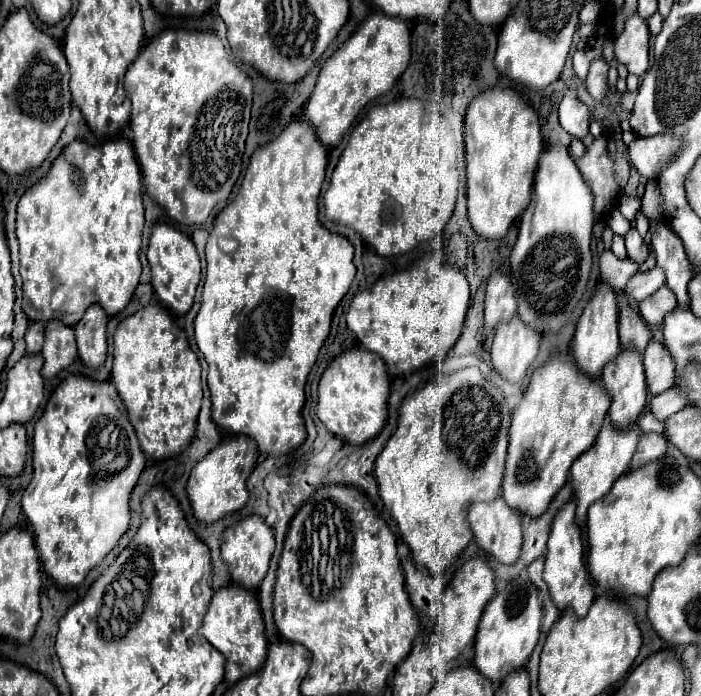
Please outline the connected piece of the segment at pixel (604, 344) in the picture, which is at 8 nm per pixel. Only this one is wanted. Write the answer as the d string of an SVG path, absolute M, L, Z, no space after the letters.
M600 282L576 322L576 332L572 338L572 356L584 374L600 376L604 364L612 362L618 356L618 352L620 352L620 340L618 340L616 294L612 288L608 288L608 284Z

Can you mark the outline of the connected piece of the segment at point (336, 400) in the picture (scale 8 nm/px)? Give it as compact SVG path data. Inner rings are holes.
M350 348L336 356L324 370L318 384L316 416L338 438L350 444L372 440L386 422L386 400L390 394L390 378L384 362L362 348Z

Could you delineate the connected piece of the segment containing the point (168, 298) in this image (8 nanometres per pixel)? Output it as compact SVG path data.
M156 224L150 234L146 258L152 270L152 286L160 302L174 314L186 314L194 302L194 292L200 282L200 258L192 238L168 224Z

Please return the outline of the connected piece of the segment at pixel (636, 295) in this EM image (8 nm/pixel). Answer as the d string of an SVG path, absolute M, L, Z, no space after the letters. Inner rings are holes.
M654 266L650 272L646 274L634 274L632 280L628 282L628 286L624 288L624 292L628 292L628 296L632 296L634 300L642 302L644 298L652 296L658 288L662 288L666 284L664 280L664 270L660 266Z

